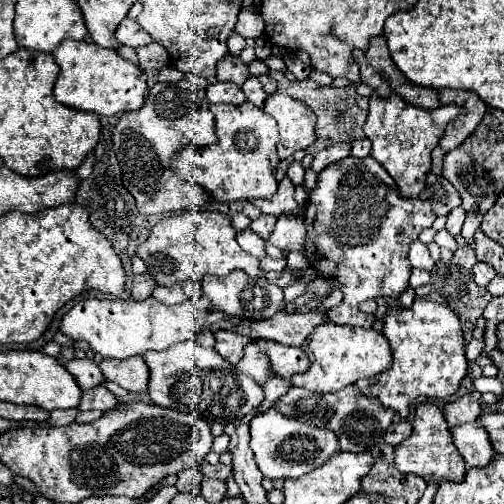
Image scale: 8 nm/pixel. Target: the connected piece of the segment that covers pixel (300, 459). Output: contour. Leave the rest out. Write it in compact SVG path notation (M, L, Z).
M271 407L265 413L257 413L251 419L251 449L263 477L267 479L297 479L317 467L321 467L333 453L339 451L339 443L333 431L317 429L301 421L289 419Z

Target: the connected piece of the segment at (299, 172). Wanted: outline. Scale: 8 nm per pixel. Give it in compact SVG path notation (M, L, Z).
M293 161L291 165L289 165L289 171L287 171L287 177L295 183L295 185L301 185L303 183L303 173L305 173L305 169L303 169L303 165L299 163L299 161Z

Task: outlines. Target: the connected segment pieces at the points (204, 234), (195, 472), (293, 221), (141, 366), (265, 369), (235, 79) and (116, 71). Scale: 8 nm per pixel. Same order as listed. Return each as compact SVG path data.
M185 211L181 215L161 219L147 241L137 249L137 255L145 261L149 275L157 285L173 285L177 281L195 279L201 281L203 275L225 277L233 269L243 269L251 277L259 277L259 259L247 255L235 241L235 229L231 217L217 211Z
M189 467L189 469L177 473L175 487L179 491L185 491L185 493L201 495L201 479L203 479L203 473L197 467Z
M293 215L293 217L279 217L275 231L269 235L267 243L277 245L283 251L301 251L303 243L305 243L305 223L301 217Z
M143 357L127 359L103 359L99 363L105 381L113 381L131 393L141 393L149 383L149 369Z
M257 343L247 345L243 359L239 361L237 369L241 373L247 373L251 379L255 379L259 385L263 385L271 377L271 365L267 361L267 355L257 347Z
M227 53L227 57L223 57L217 63L217 79L219 81L231 81L235 85L243 85L243 81L247 81L247 77L249 77L249 69L239 59L239 55Z
M63 41L53 57L59 65L59 77L53 87L55 101L97 115L117 115L123 111L135 111L145 103L147 75L135 63L119 57L113 49L99 47L85 41Z

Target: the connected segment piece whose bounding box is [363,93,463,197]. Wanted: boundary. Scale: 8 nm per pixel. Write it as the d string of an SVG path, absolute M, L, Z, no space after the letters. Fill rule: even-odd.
M371 93L369 103L369 115L363 125L363 131L373 145L371 157L387 169L403 197L417 197L425 187L425 175L431 169L429 155L433 147L443 135L447 123L455 119L463 109L459 109L457 105L441 105L439 109L419 109L415 105L407 105L399 95L383 99L377 93Z

